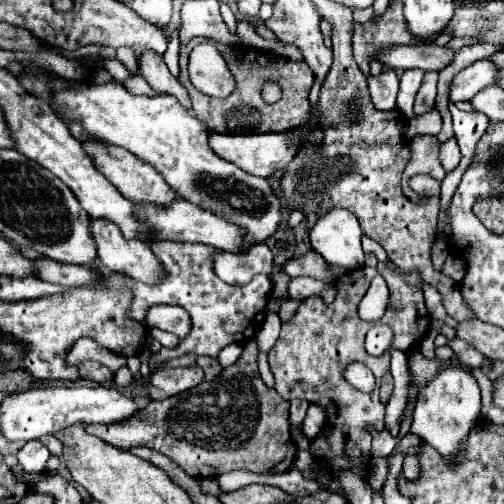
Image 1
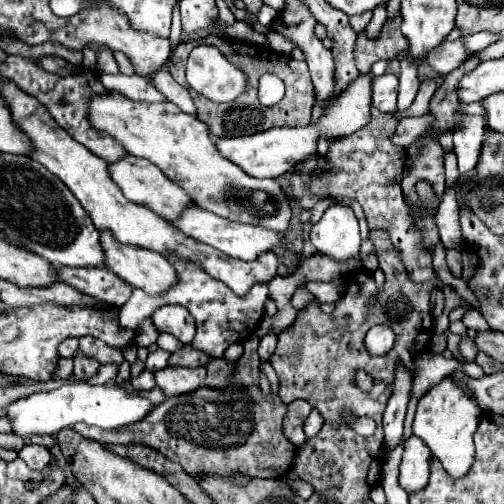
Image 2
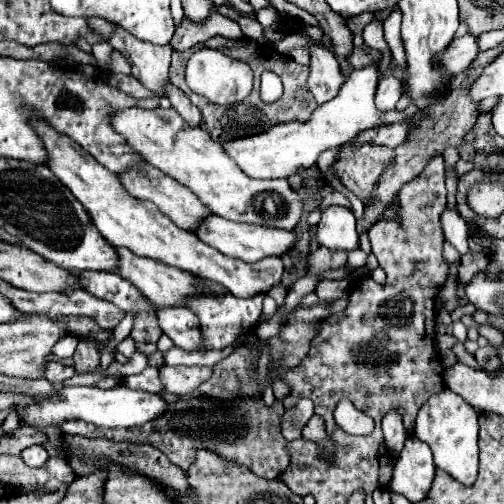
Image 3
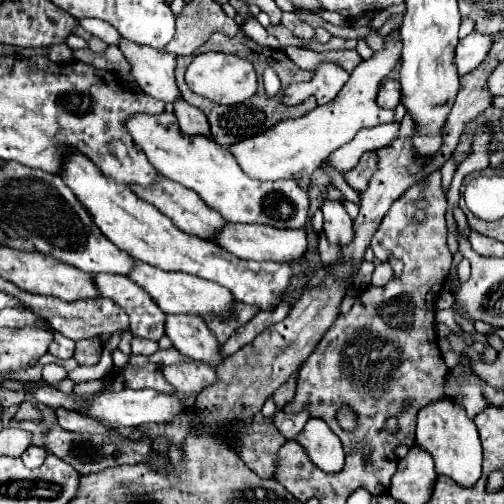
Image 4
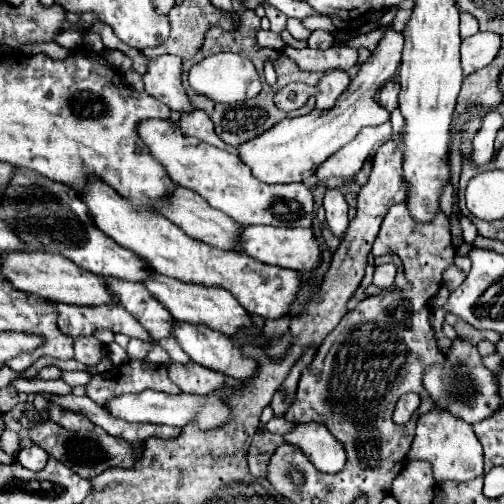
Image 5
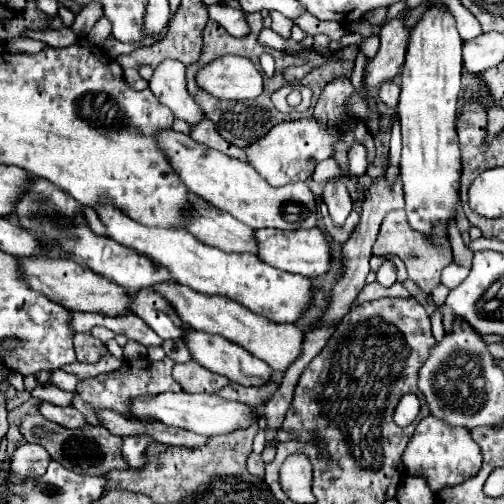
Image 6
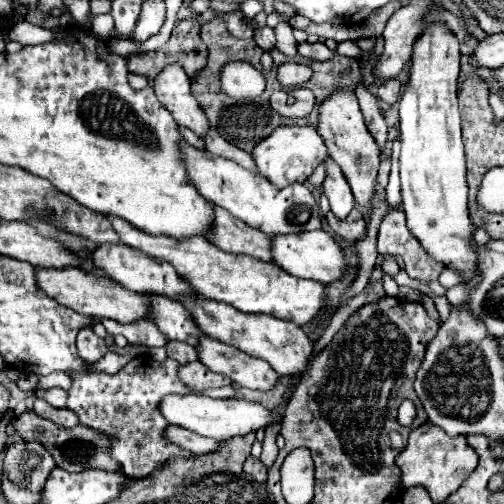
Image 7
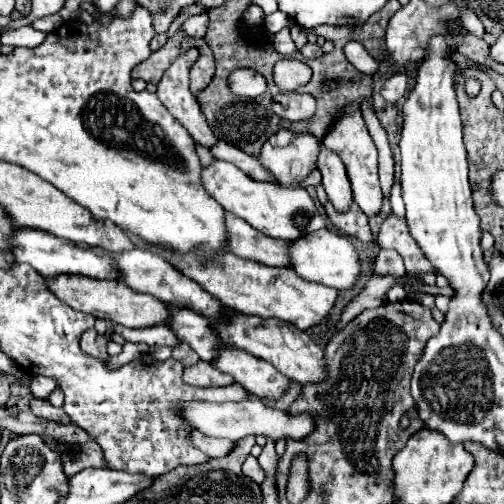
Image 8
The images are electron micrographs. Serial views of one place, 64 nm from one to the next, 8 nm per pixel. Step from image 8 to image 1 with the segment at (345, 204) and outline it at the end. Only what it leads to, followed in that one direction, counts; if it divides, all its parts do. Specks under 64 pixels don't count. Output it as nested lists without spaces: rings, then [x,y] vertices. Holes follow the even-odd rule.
[[[348,210],[328,212],[328,216],[322,216],[310,232],[312,248],[322,254],[328,264],[344,270],[364,266],[360,238],[362,232],[358,220]]]

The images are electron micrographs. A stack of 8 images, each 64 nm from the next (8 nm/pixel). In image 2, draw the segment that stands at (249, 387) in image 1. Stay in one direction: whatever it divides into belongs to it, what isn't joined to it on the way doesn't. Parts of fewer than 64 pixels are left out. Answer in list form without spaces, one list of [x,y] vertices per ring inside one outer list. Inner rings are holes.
[[[256,334],[246,340],[246,350],[236,360],[234,372],[224,388],[200,386],[194,392],[172,396],[154,406],[146,418],[126,428],[102,430],[88,424],[76,424],[72,428],[102,444],[150,446],[180,464],[190,476],[228,476],[236,472],[254,478],[286,476],[296,456],[296,446],[284,436],[282,430],[288,406],[278,398],[278,394],[266,396],[260,390],[258,342],[260,338]]]

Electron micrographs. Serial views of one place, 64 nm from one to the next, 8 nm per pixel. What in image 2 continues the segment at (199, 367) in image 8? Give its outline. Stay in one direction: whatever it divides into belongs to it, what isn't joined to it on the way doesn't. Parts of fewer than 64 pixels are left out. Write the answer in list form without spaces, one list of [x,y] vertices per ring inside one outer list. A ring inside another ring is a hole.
[[[166,366],[162,370],[156,370],[156,386],[166,396],[178,396],[192,392],[204,384],[206,370],[200,368],[180,368],[180,366]]]

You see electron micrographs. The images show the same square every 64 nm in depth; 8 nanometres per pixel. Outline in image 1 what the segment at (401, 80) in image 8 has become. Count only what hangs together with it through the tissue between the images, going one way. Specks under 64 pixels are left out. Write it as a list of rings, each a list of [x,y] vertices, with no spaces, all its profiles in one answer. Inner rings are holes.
[[[384,70],[378,76],[368,76],[368,88],[370,88],[370,98],[378,110],[396,108],[398,76],[394,70]]]

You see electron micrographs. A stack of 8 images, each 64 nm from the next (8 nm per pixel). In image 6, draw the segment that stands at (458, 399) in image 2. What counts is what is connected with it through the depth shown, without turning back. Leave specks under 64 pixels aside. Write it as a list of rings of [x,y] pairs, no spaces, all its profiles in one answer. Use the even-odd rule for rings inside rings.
[[[426,416],[418,422],[416,432],[404,452],[404,466],[412,474],[424,474],[430,488],[438,492],[444,486],[460,484],[466,478],[472,478],[482,468],[480,446],[472,440],[468,428],[454,428],[436,416]]]

